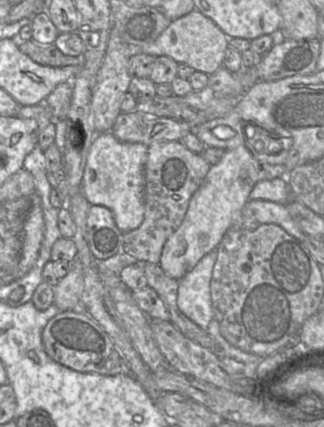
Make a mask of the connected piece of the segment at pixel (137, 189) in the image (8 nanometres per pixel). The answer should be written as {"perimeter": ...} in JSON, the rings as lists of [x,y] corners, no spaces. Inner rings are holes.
{"perimeter":[[[112,132],[95,136],[86,159],[81,191],[90,205],[100,205],[113,214],[122,233],[138,228],[144,219],[144,168],[148,146],[142,143],[121,142]]]}

